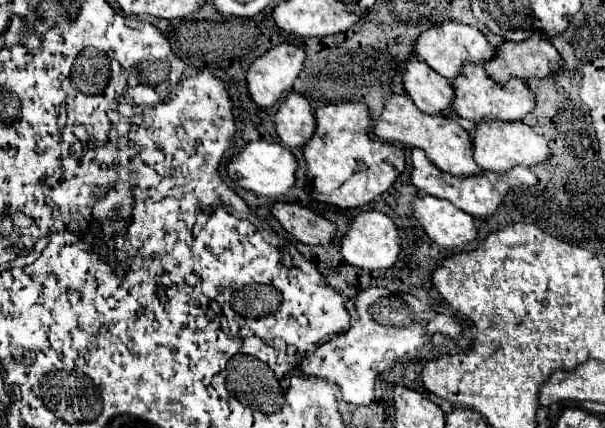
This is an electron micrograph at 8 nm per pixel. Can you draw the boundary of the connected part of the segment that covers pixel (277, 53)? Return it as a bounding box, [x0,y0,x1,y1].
[246,43,306,107]

